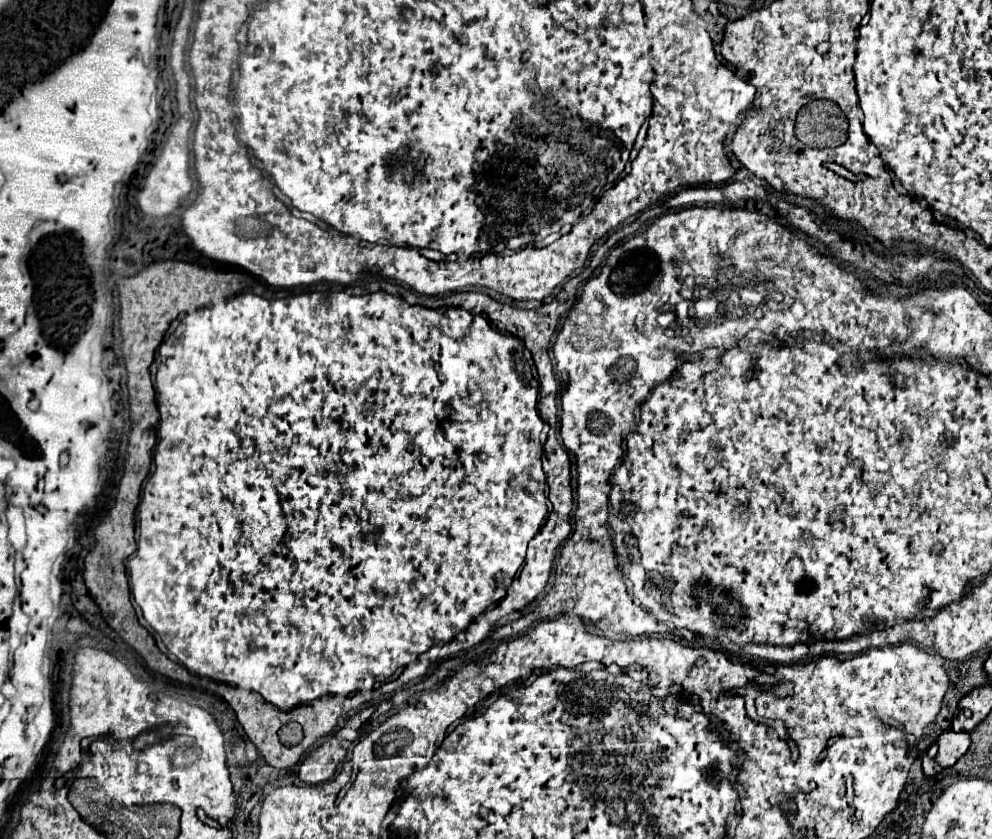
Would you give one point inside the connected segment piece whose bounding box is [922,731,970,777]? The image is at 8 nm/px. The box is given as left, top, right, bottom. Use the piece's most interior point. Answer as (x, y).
(952, 745)

